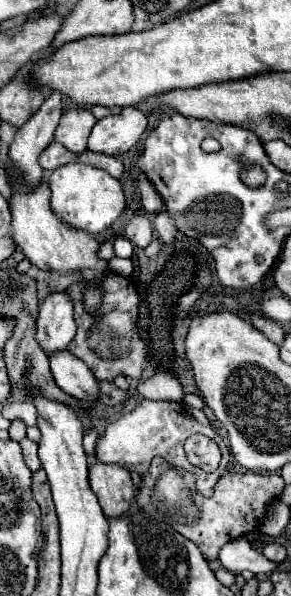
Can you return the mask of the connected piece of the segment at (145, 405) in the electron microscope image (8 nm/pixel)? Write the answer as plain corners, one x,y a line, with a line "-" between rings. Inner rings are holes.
142,399
138,403
138,407
126,415
122,415
120,419
112,421
108,427
106,427
106,433
104,437
98,439
96,443
96,457
98,461
102,463
116,463
116,465
122,465
124,469
130,469
130,471
136,471
136,473
146,473
148,467
150,467
150,461
160,455
164,457
168,463
172,463
174,467
180,467
184,471
190,471
198,477
196,481
196,491
202,493
204,497
210,497
214,493
214,485
218,481
218,477
222,475
222,471
226,469
228,461
230,461
230,451
226,447
226,443
222,441
222,437
212,429
208,417
204,415
202,409
192,409
184,403
170,403
170,401
150,401
150,399
-
196,433
202,433
210,439
214,439
222,451
222,463
220,463
220,469
216,473
206,473
202,471
200,467
192,465
188,459
186,459
186,453
184,453
184,441
190,437
190,435
196,435

